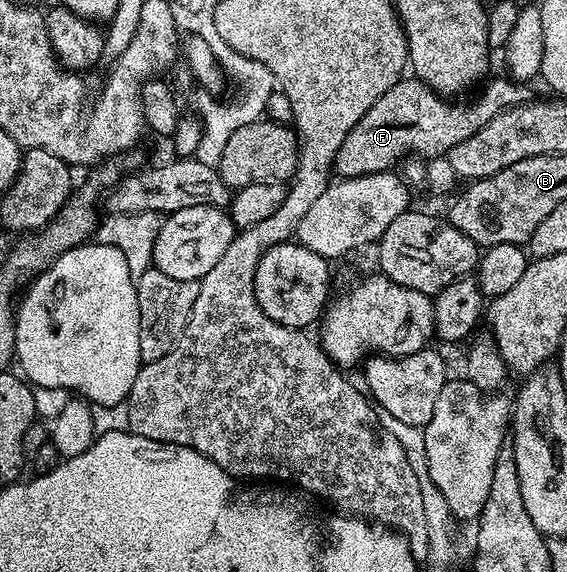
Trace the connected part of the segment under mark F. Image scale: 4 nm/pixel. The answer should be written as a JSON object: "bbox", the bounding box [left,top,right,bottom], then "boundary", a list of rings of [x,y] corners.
{"bbox":[335,75,534,179],"boundary":[[[504,75],[490,81],[476,91],[481,93],[471,94],[472,101],[464,101],[468,99],[449,100],[447,96],[434,92],[419,77],[405,76],[394,83],[394,87],[390,87],[390,91],[386,91],[386,95],[382,95],[382,99],[378,99],[374,107],[362,115],[362,119],[358,119],[358,123],[354,123],[350,135],[346,135],[342,147],[338,147],[336,152],[335,176],[343,179],[386,173],[399,166],[409,155],[420,159],[447,158],[451,149],[458,147],[462,139],[470,139],[474,131],[482,131],[482,127],[486,127],[494,115],[504,109],[527,105],[533,100],[534,93],[528,90],[531,88],[527,84],[513,81]]]}

